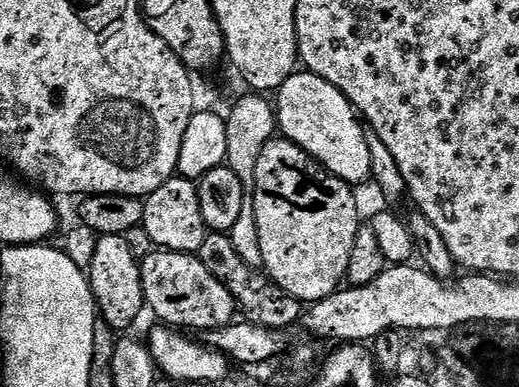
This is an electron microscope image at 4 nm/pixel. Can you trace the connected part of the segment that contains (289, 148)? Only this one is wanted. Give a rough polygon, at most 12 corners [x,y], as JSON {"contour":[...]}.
{"contour":[[276,136],[257,159],[262,269],[289,296],[344,285],[348,183]]}

